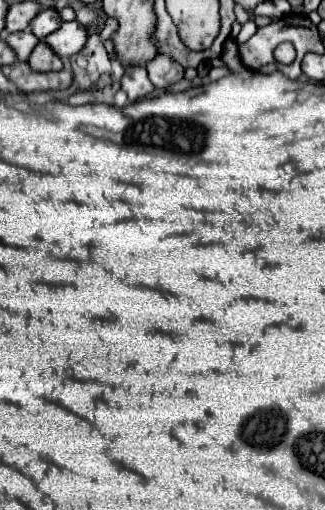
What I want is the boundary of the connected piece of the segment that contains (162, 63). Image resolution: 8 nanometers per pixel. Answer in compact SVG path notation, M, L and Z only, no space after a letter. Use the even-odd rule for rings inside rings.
M155 56L155 60L147 64L147 72L157 90L167 90L171 84L183 80L183 68L173 60L167 60L167 56Z

